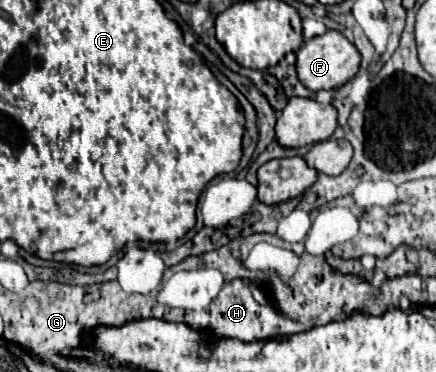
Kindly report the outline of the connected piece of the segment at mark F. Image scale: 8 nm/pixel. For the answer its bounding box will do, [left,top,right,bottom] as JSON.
[296,31,360,91]

